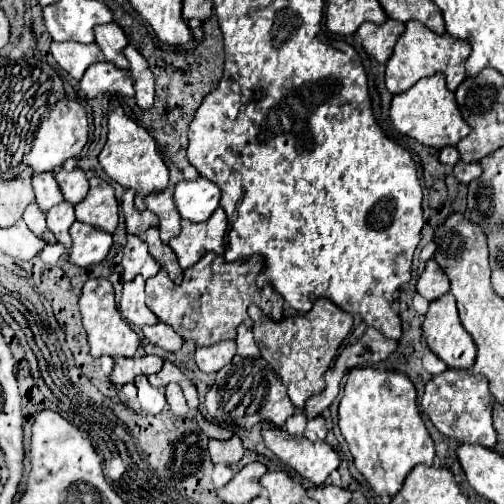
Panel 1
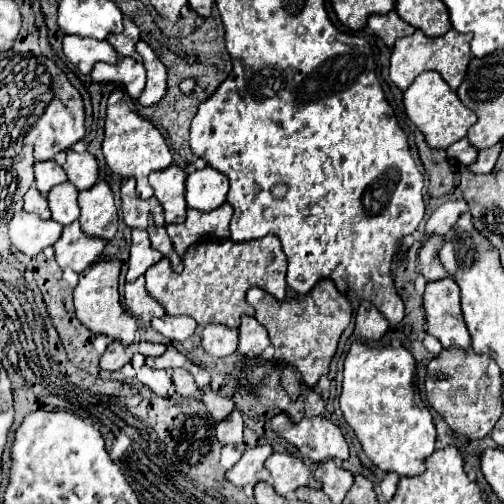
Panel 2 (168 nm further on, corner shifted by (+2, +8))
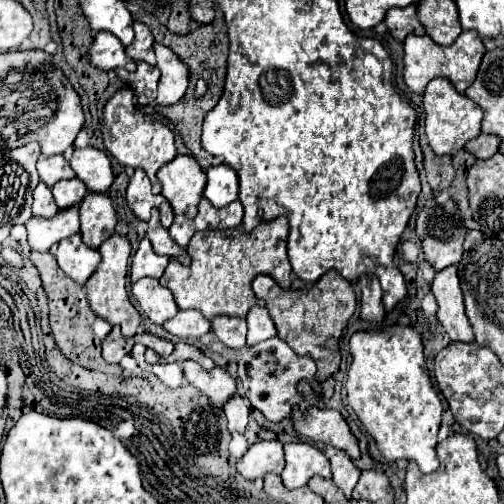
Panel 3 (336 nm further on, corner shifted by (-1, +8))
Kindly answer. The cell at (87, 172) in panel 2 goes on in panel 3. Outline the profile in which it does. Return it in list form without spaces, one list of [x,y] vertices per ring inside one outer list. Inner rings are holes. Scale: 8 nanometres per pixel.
[[[93,146],[75,148],[71,168],[91,192],[105,192],[113,182],[113,170],[107,154]]]

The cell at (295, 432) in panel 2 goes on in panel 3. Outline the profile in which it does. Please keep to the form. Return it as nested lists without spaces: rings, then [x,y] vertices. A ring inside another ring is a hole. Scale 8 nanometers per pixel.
[[[313,408],[313,418],[305,416],[303,412],[295,412],[293,426],[301,438],[307,438],[311,442],[323,442],[325,446],[339,448],[351,460],[359,458],[357,440],[337,410]]]

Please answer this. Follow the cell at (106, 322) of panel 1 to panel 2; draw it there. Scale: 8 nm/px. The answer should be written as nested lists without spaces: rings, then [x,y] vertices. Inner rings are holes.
[[[106,256],[104,260],[92,264],[88,270],[80,274],[80,282],[76,286],[76,316],[78,320],[92,330],[94,334],[104,334],[110,340],[120,340],[124,346],[130,346],[134,342],[138,324],[136,320],[126,314],[126,310],[120,304],[120,294],[118,294],[118,276],[122,270],[122,262],[116,256]]]

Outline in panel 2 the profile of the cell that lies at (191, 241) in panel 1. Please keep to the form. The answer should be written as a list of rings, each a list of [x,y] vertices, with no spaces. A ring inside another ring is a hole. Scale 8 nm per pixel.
[[[224,202],[220,208],[212,212],[196,212],[188,208],[188,216],[184,224],[168,224],[168,236],[174,244],[174,250],[182,256],[188,246],[202,242],[202,240],[218,240],[230,238],[230,218],[232,206]]]

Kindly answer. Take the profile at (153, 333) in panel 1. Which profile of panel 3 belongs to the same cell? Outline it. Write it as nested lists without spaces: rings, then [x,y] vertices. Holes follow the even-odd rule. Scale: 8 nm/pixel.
[[[179,310],[171,320],[163,324],[163,328],[179,338],[201,338],[211,330],[211,322],[195,310]]]

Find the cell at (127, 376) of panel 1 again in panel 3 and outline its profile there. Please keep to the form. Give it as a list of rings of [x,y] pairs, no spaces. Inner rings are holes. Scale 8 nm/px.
[[[113,328],[111,334],[103,342],[103,358],[105,358],[105,362],[117,364],[125,354],[131,352],[133,344],[135,344],[133,338],[123,338],[123,334],[117,328]]]

